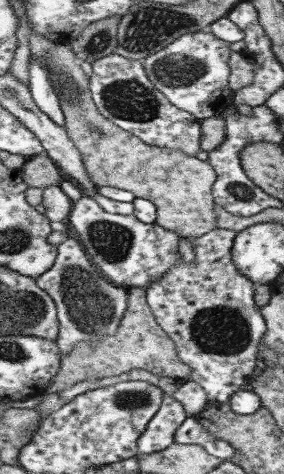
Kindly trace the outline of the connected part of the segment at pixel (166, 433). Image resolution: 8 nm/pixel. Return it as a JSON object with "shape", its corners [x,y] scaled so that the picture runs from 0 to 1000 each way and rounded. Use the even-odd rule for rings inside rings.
{"shape":[[[581,827],[567,859],[525,888],[511,911],[489,920],[486,960],[525,960],[595,943],[613,932],[613,916],[658,880],[644,852],[613,840],[609,829]]]}

